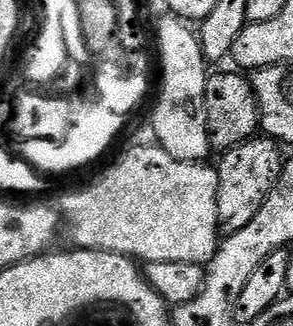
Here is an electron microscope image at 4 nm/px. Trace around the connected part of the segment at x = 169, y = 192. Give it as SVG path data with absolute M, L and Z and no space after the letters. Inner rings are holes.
M130 147L91 187L62 199L62 215L75 248L126 255L143 264L156 261L192 261L209 264L220 246L216 193L218 168L209 162L189 163L172 157L162 147Z

